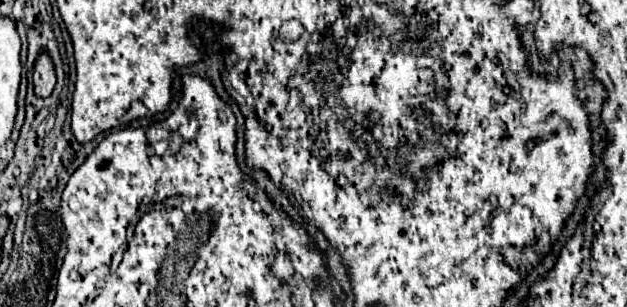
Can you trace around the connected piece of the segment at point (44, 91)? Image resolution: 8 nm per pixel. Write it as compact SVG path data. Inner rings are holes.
M43 50L35 62L33 70L33 84L35 84L35 94L37 96L49 96L55 86L55 66L51 62L51 56L47 50Z

